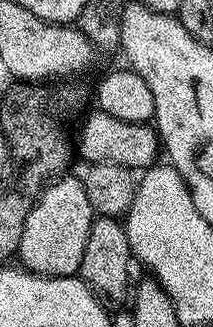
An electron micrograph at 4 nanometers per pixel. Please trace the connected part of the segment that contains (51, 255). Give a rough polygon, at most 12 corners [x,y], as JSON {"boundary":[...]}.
{"boundary":[[77,175],[40,192],[17,253],[43,276],[74,276],[97,213]]}

